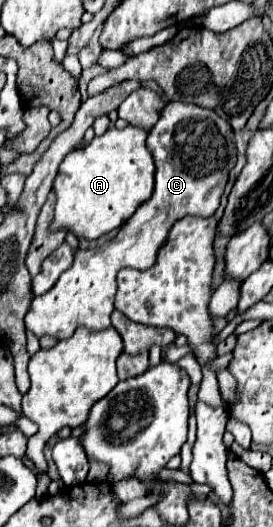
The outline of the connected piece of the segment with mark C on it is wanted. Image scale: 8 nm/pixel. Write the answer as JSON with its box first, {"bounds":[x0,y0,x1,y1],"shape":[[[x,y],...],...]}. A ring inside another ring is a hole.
{"bounds":[25,102,237,340],"shape":[[[167,102],[159,120],[149,130],[147,148],[155,162],[155,188],[151,198],[137,208],[115,238],[97,248],[79,250],[75,254],[77,262],[59,276],[57,284],[49,292],[33,298],[25,316],[25,328],[37,338],[53,336],[55,340],[65,340],[71,338],[79,326],[93,332],[109,328],[115,308],[117,272],[121,268],[151,268],[157,250],[177,220],[187,214],[213,216],[219,208],[237,154],[233,128],[227,120],[195,104]]]}

